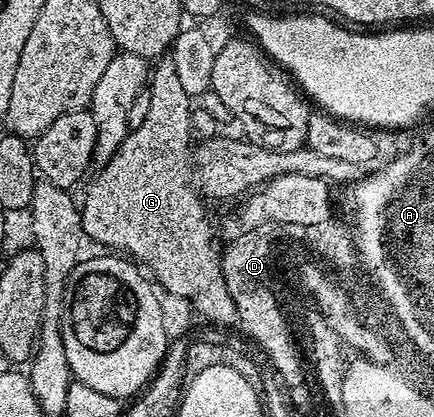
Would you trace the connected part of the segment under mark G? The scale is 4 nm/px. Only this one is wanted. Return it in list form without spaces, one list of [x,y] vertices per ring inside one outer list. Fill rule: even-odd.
[[[170,58],[155,61],[146,90],[150,94],[150,111],[146,113],[142,126],[131,129],[122,146],[118,146],[114,158],[97,171],[100,173],[93,178],[84,196],[84,204],[82,200],[79,205],[85,237],[91,243],[93,240],[96,244],[105,244],[108,247],[105,249],[127,254],[151,273],[155,283],[169,297],[179,296],[191,302],[197,313],[200,311],[202,315],[209,316],[214,323],[236,324],[234,300],[228,293],[221,268],[222,248],[216,245],[216,232],[208,217],[209,205],[194,183],[193,97],[182,90],[178,70],[174,70],[174,62]]]

